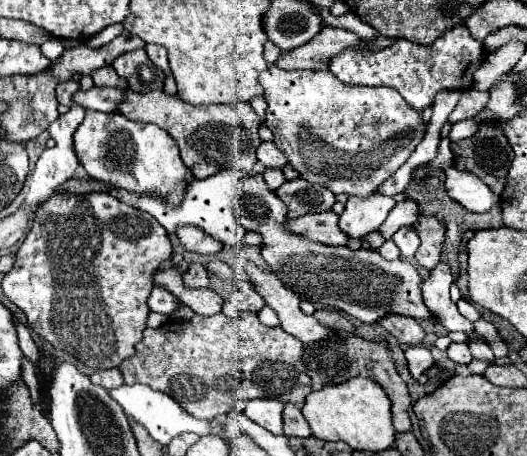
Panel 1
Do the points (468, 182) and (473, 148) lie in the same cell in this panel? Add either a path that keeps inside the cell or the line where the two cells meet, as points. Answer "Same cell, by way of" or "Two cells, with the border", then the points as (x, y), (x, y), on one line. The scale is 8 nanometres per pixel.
Two cells, with the border (453, 166), (456, 169), (466, 170), (474, 173), (474, 175), (477, 175), (486, 185), (488, 185), (488, 187), (496, 195), (499, 196)

